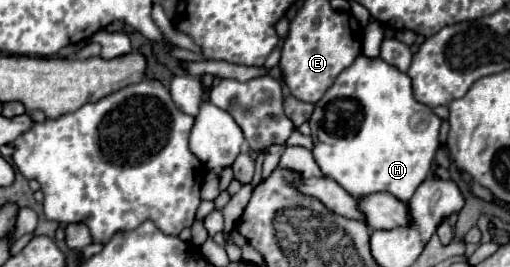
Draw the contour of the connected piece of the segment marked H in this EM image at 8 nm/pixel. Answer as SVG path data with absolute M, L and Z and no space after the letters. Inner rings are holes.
M359 55L353 65L335 79L323 99L315 103L309 123L315 141L313 157L317 165L327 177L335 179L353 197L369 197L373 193L385 191L407 203L417 187L429 177L435 151L439 149L441 119L427 105L415 101L409 75L387 65L379 57L367 59Z

